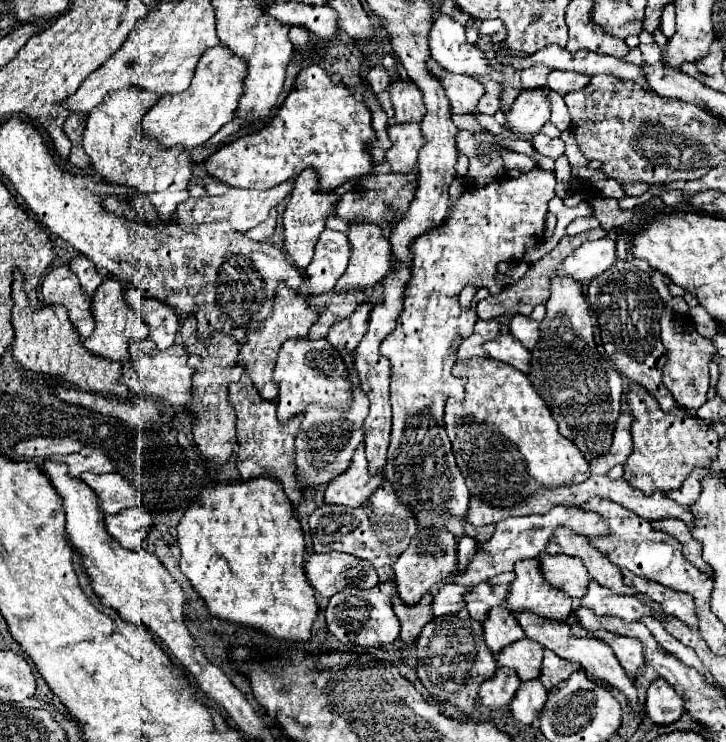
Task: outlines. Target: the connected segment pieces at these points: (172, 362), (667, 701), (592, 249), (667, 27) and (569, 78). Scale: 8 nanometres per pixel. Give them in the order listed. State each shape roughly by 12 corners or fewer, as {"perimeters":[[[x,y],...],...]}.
{"perimeters":[[[131,341],[121,381],[143,397],[191,401],[189,353]],[[657,679],[647,689],[645,715],[671,725],[683,715],[675,689]],[[587,241],[565,261],[563,271],[591,281],[617,261],[615,241]],[[667,5],[661,31],[669,39],[675,31],[675,7]],[[551,71],[547,87],[557,93],[583,89],[591,77]]]}

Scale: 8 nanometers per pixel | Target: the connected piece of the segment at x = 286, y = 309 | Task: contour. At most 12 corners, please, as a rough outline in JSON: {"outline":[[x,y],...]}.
{"outline":[[279,285],[273,313],[249,331],[245,373],[273,401],[273,367],[285,339],[307,337],[317,313]]}

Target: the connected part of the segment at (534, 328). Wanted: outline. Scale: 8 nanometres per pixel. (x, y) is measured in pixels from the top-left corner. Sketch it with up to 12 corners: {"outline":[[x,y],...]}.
{"outline":[[515,315],[511,335],[527,349],[539,339],[539,323]]}

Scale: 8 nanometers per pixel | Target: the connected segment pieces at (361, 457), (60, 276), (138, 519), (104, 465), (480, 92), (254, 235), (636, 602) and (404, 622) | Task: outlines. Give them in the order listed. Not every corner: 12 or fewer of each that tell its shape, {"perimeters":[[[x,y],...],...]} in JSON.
{"perimeters":[[[365,445],[325,489],[325,503],[361,507],[381,485],[369,475]],[[69,265],[49,271],[43,301],[69,309],[81,339],[93,333],[91,299]],[[145,507],[107,515],[109,533],[141,549],[153,523]],[[101,449],[61,457],[69,475],[115,473],[117,463]],[[429,59],[453,113],[477,113],[485,87],[467,75],[449,73]],[[273,209],[263,223],[253,227],[251,239],[263,241],[273,235],[277,227],[277,209]],[[589,583],[581,605],[629,623],[661,619],[637,595]],[[393,595],[393,609],[401,621],[401,639],[413,643],[433,619],[431,601],[405,605]]]}

